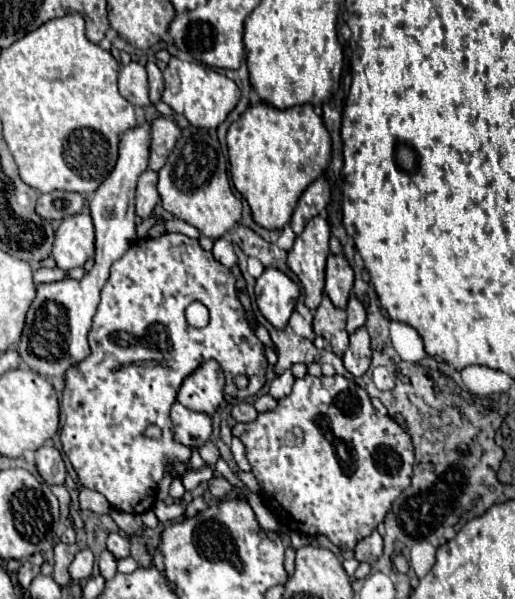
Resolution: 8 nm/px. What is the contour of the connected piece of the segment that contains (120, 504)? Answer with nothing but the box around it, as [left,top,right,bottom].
[60,232,268,514]

